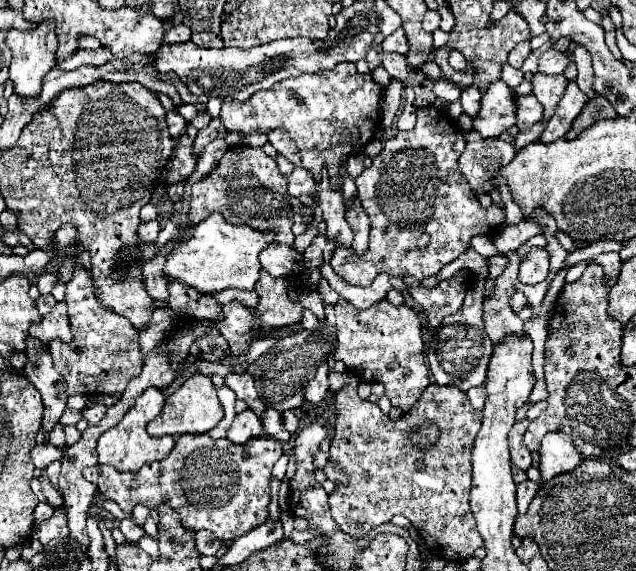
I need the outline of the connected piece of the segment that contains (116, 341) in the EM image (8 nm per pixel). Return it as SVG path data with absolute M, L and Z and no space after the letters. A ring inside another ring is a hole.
M83 265L73 267L73 277L67 281L67 291L65 291L65 303L67 303L67 315L71 323L71 333L73 341L71 343L59 343L54 345L54 340L48 346L53 355L55 369L63 375L67 383L67 395L103 395L103 393L117 393L125 391L127 383L141 373L141 353L139 353L139 333L137 329L127 321L127 317L111 313L97 297L95 297L95 287L93 279Z

